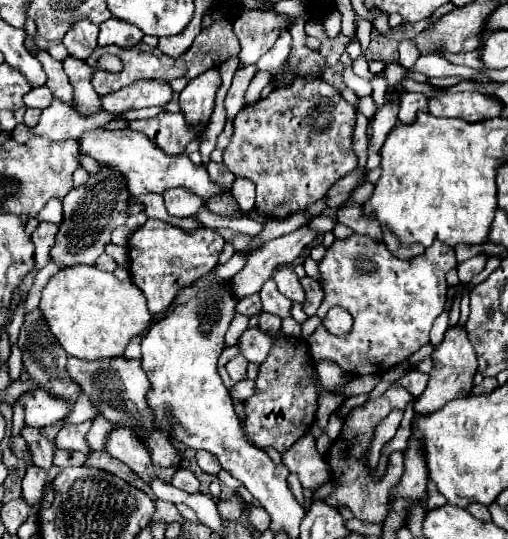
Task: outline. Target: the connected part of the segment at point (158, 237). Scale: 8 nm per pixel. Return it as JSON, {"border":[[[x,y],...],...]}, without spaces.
{"border":[[[148,218],[144,226],[140,226],[128,244],[130,254],[130,276],[134,284],[144,292],[148,300],[148,310],[152,314],[164,312],[174,300],[180,286],[202,278],[218,264],[218,252],[224,246],[224,238],[218,230],[198,228],[198,230],[182,230],[158,218]]]}

